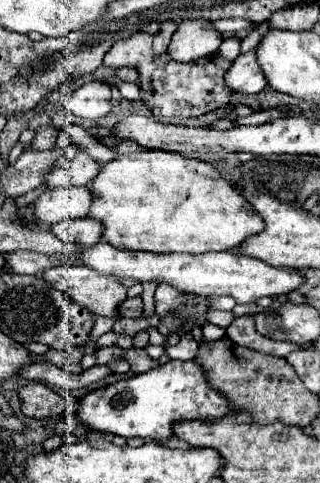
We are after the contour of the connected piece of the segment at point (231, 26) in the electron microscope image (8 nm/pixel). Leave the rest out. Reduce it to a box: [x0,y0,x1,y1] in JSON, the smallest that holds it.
[211,18,253,32]

